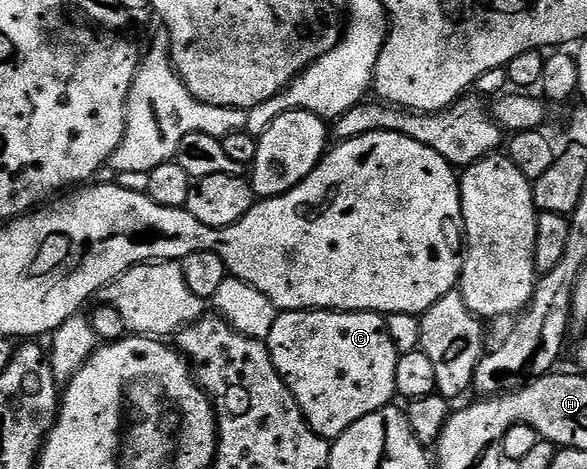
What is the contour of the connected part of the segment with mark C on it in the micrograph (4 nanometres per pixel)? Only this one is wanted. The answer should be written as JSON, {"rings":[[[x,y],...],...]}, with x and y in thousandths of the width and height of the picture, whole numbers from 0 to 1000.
{"rings":[[[475,663],[453,723],[472,795],[499,838],[523,904],[545,936],[569,940],[615,889],[642,881],[675,849],[680,746],[659,708],[659,684],[644,663]]]}

